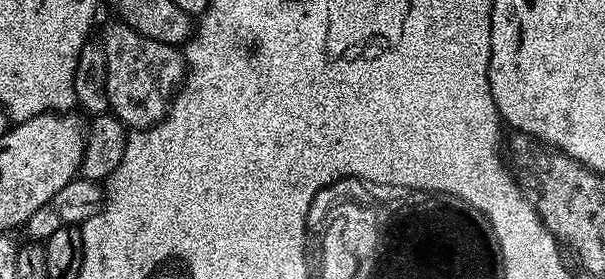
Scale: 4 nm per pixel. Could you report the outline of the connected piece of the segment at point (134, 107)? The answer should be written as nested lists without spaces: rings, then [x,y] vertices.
[[[113,22],[102,36],[100,50],[106,56],[106,89],[108,90],[109,111],[121,124],[130,130],[151,128],[165,118],[170,101],[182,87],[186,78],[186,57],[175,45],[165,44],[152,38],[144,38],[126,24]]]

